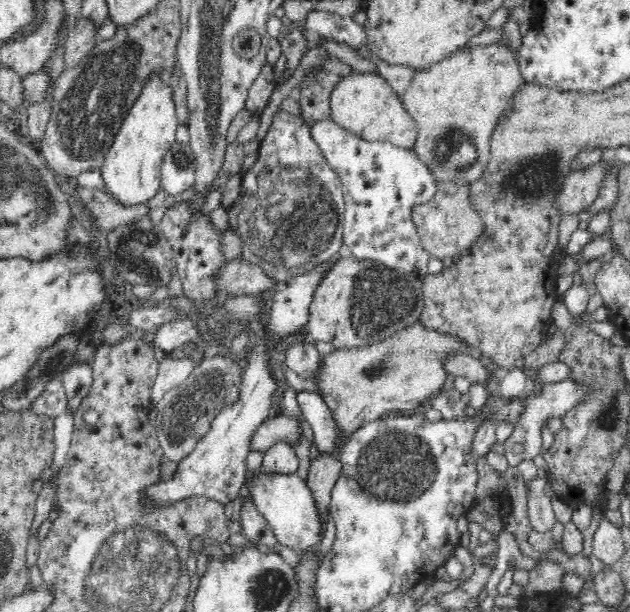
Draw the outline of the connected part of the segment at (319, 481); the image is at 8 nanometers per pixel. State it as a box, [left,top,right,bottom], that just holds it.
[306,452,343,524]

